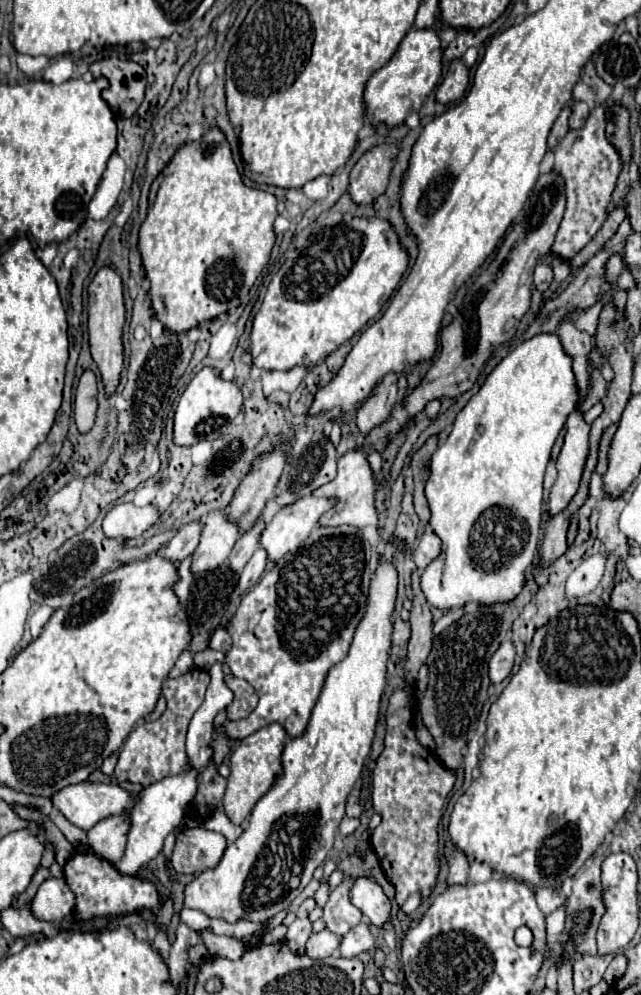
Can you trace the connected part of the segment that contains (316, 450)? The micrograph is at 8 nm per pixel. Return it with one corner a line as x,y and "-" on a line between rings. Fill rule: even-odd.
314,432
310,444
300,452
300,456
296,454
286,462
284,476
276,488
276,494
272,496
272,502
276,502
280,508
284,508
304,496
310,496
316,488
324,486
326,482
330,482
336,476
336,462
338,462
338,452
336,452
336,446
332,444
332,440
324,434

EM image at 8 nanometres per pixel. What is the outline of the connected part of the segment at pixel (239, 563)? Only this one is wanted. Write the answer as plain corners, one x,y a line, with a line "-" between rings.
260,516
256,520
256,524
238,538
238,542
236,542
236,546
232,548
232,554
230,554
230,568
234,572
240,572
246,566
246,562
252,558
254,550
260,546
260,534
262,534
264,526
266,526
264,518

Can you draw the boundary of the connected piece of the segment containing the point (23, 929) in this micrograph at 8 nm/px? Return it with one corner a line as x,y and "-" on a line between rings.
30,904
16,908
10,906
2,912
2,922
4,922
4,930
10,932
12,936
32,936
32,934
46,934
46,936
54,936
54,928
50,922
38,920
34,918

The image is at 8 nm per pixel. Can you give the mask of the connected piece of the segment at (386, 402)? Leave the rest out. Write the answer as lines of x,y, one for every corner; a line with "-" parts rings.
390,372
386,374
372,390
372,394
364,400
364,404
360,406
358,414
356,414
356,426
362,434
368,434
368,430
372,430
374,426
378,426
392,410
392,406
398,400
398,374

